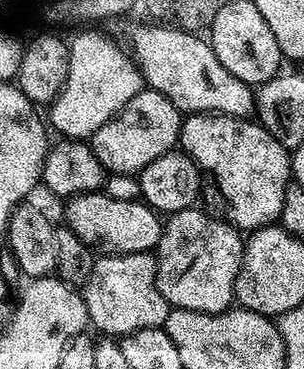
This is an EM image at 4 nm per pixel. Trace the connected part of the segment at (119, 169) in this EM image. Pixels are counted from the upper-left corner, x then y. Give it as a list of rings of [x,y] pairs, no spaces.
[[[144,88],[121,108],[89,139],[91,153],[103,165],[108,175],[134,174],[138,176],[145,167],[153,164],[157,156],[165,156],[176,149],[179,130],[183,126],[184,115],[161,92]]]

